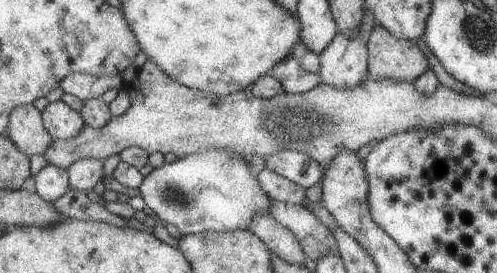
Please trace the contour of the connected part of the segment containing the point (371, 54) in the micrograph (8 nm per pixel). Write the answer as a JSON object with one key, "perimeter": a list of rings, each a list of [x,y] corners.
{"perimeter":[[[376,23],[367,38],[366,48],[367,75],[373,81],[393,79],[412,83],[429,66],[414,40],[395,39]]]}

